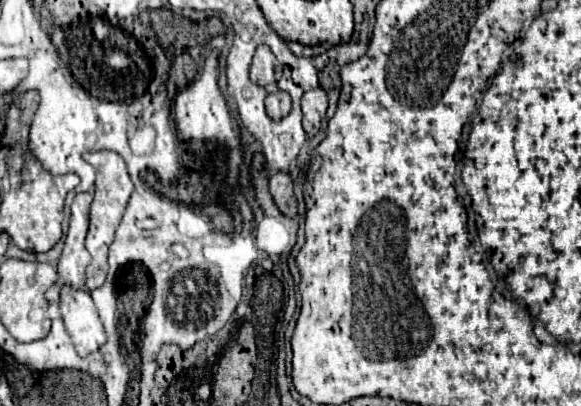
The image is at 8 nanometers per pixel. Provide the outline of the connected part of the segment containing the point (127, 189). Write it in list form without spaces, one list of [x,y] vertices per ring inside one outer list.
[[[100,150],[100,152],[86,152],[84,160],[88,164],[92,164],[98,172],[96,176],[96,194],[94,194],[94,202],[90,208],[90,232],[86,236],[86,248],[92,256],[90,266],[86,268],[86,286],[90,290],[100,288],[106,282],[108,276],[108,248],[114,240],[114,232],[122,220],[122,214],[126,210],[128,198],[134,192],[134,184],[128,176],[128,168],[122,156],[118,156],[112,150]]]

